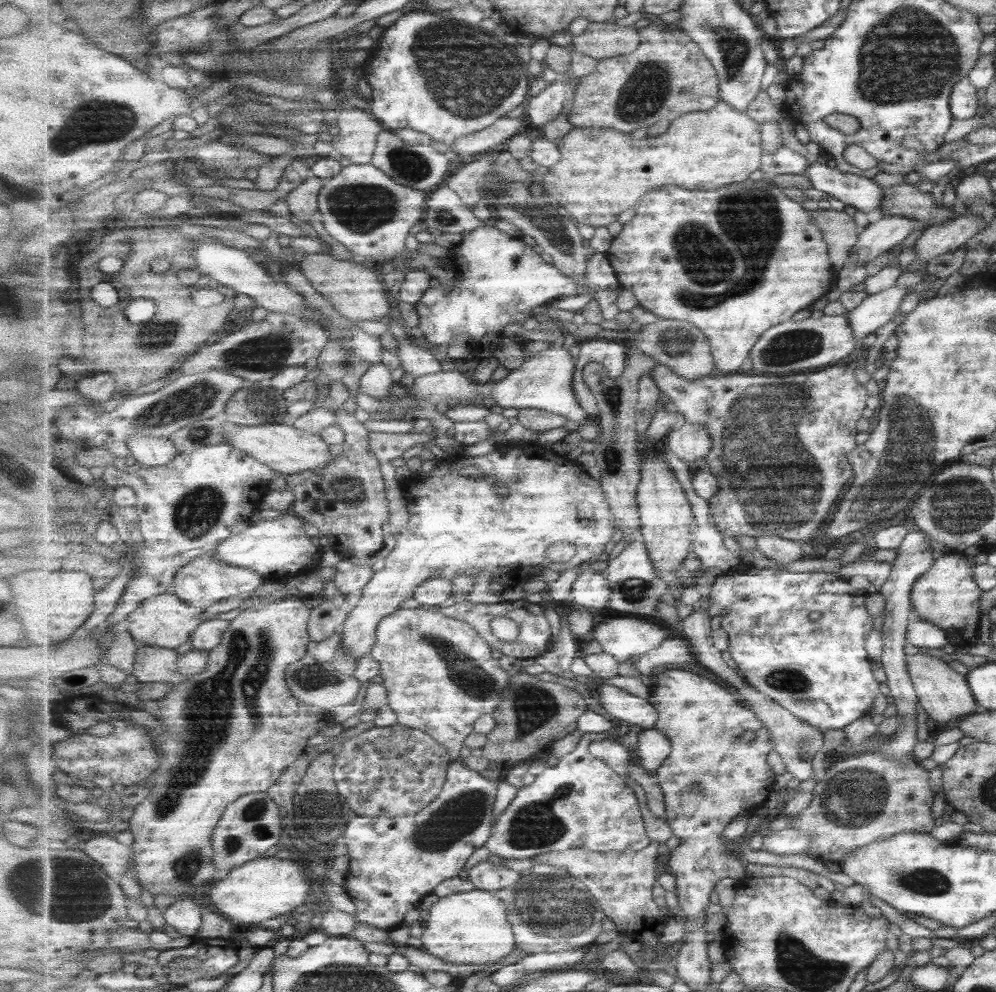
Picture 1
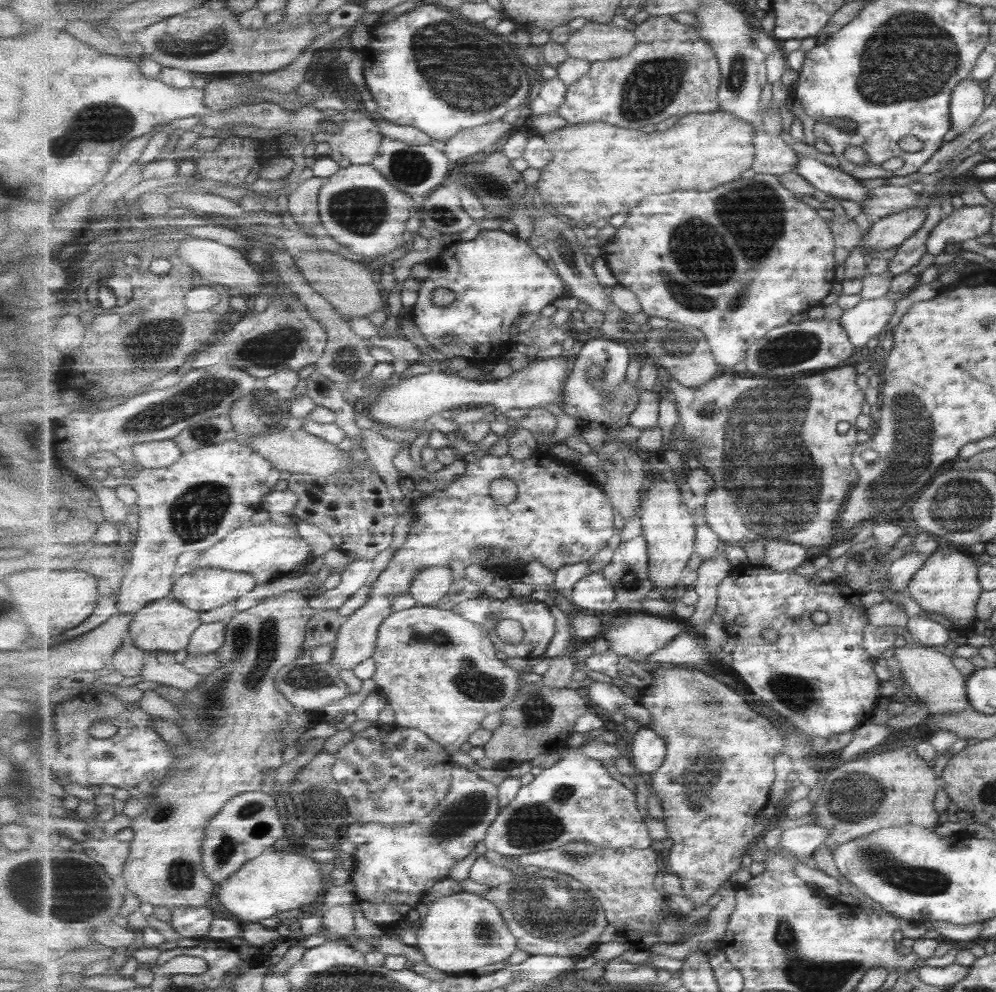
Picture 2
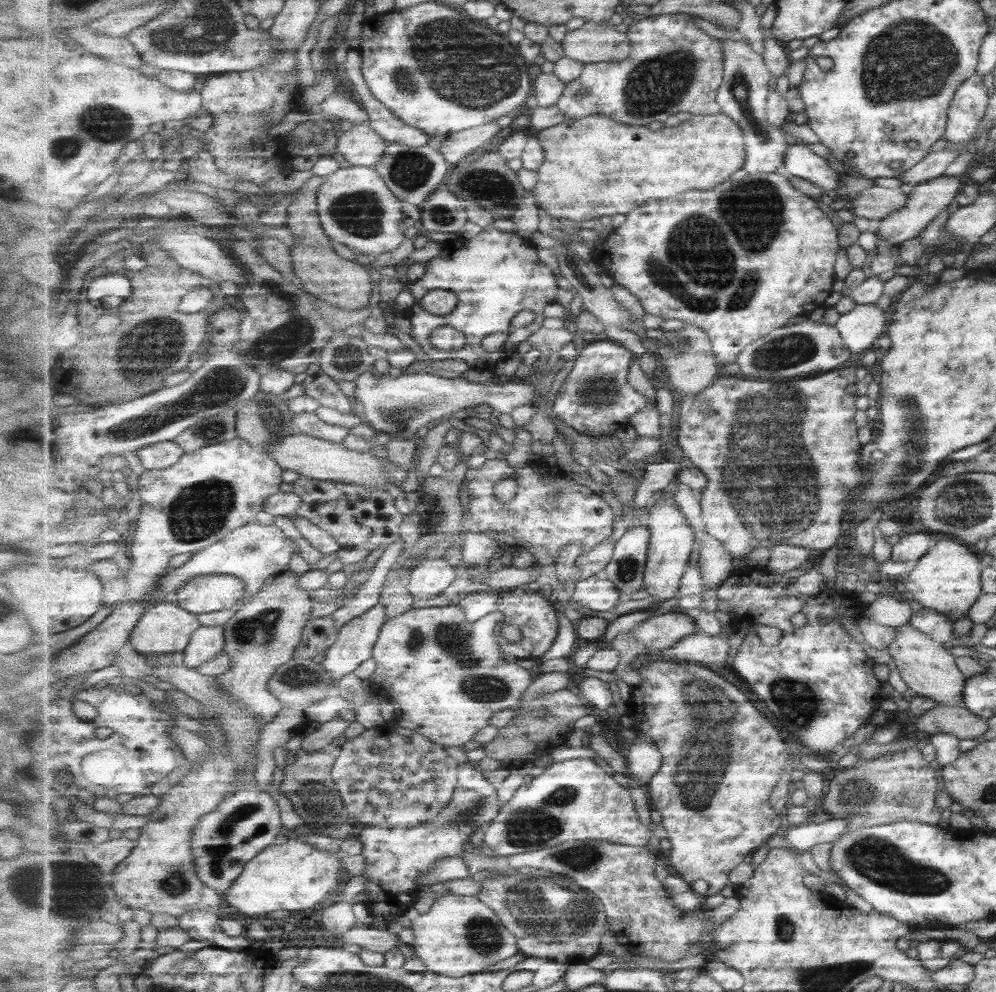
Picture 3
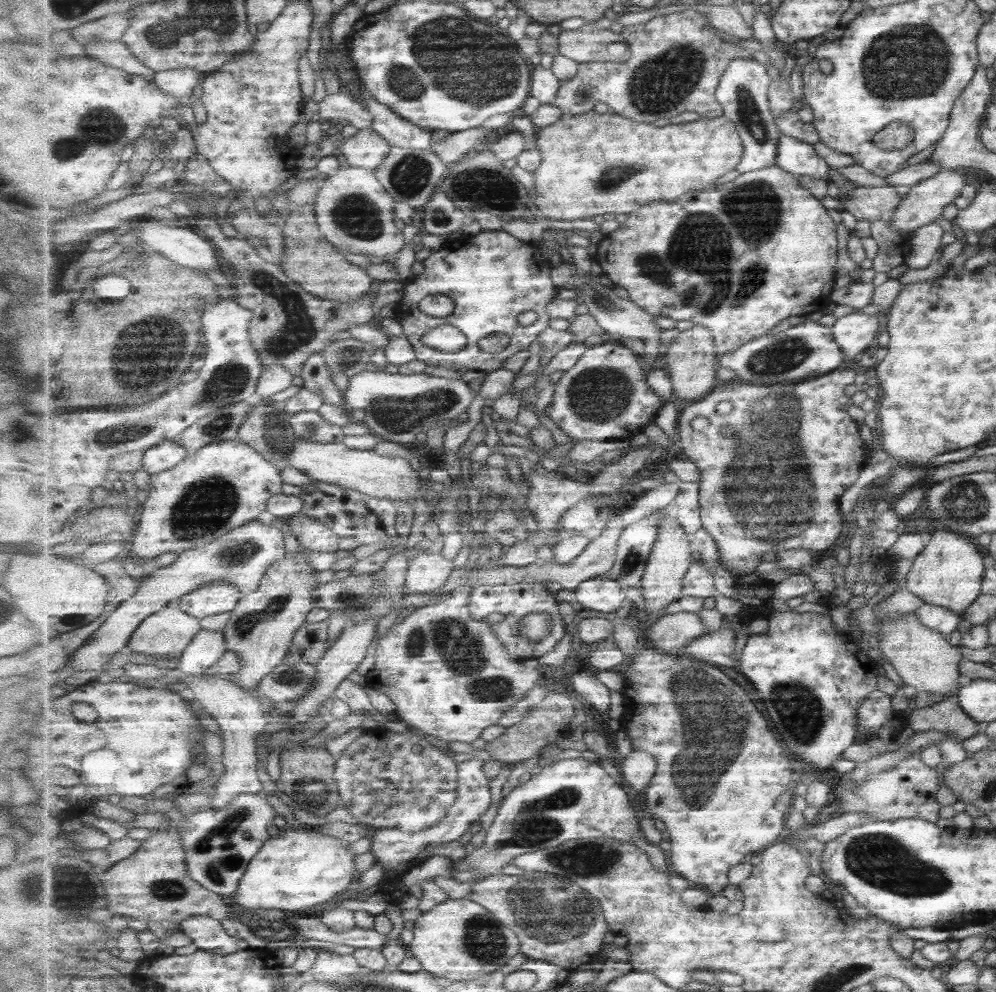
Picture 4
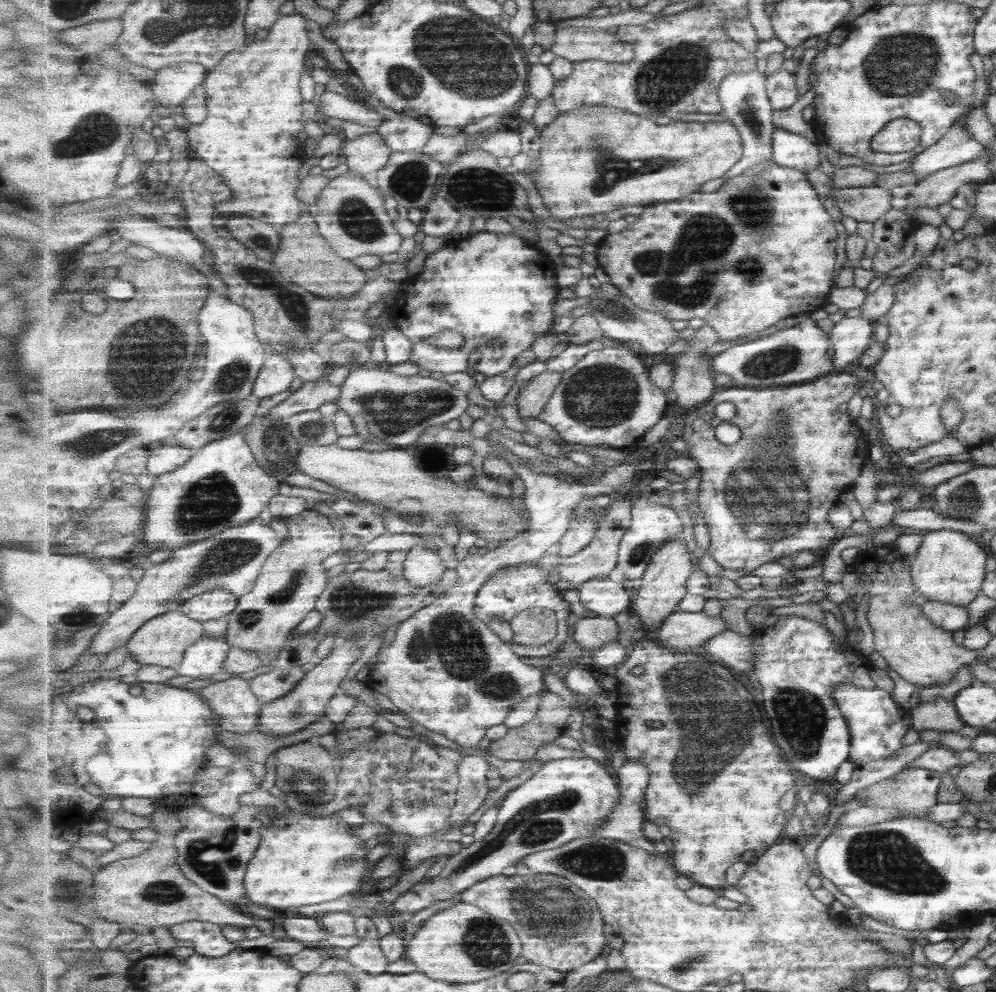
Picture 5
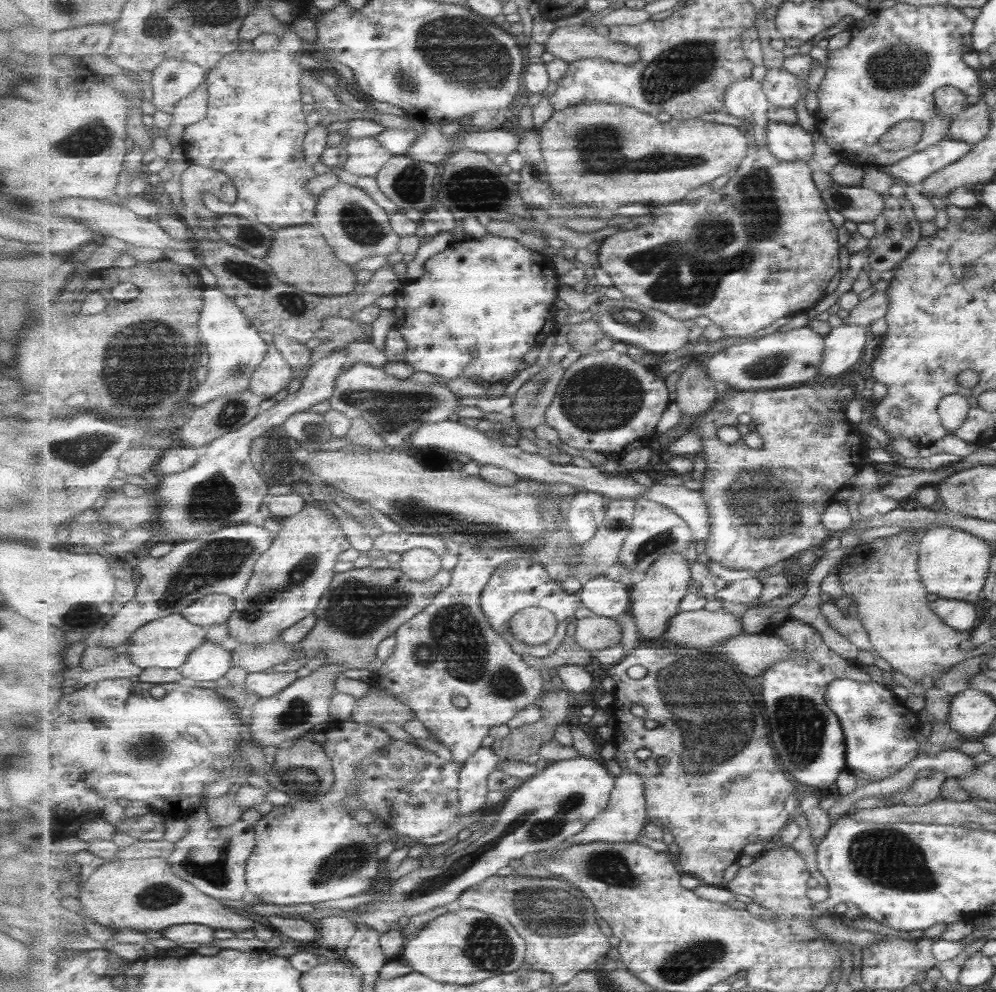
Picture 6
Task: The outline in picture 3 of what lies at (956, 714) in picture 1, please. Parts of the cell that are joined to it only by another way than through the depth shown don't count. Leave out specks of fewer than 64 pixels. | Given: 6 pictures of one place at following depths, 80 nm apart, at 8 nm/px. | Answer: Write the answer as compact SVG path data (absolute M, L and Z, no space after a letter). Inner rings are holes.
M912 624L897 628L893 640L886 647L884 658L897 666L898 672L909 690L917 695L936 700L938 706L963 706L962 691L967 678L961 675L953 663L954 657L943 648L943 642L937 642L934 638L923 634Z

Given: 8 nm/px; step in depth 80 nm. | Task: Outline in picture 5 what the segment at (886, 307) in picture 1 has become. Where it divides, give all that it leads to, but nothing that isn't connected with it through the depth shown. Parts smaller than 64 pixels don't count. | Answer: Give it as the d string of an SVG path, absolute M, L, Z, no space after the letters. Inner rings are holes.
M861 315L845 317L830 330L832 348L835 349L834 372L843 372L845 366L863 356L873 341L873 330L875 321Z

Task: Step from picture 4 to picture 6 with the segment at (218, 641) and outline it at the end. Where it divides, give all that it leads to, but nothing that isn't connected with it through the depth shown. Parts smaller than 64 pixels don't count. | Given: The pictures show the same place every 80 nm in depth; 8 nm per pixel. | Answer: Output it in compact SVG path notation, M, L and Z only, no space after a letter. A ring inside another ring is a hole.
M202 642L187 658L186 663L180 666L184 678L194 681L219 680L232 667L232 651L225 650L221 644Z

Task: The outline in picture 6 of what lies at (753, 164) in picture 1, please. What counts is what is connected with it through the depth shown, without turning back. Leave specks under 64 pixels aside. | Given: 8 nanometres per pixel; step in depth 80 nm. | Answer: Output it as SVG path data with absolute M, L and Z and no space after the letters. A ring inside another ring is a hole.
M603 102L583 103L577 106L567 108L566 110L555 110L553 118L549 120L539 130L540 144L542 145L542 155L547 167L547 174L550 176L551 188L554 188L554 194L562 200L563 204L570 206L592 206L603 212L607 210L616 210L623 206L631 206L631 204L673 204L687 198L687 194L693 188L699 188L703 184L709 184L713 180L717 180L719 176L737 170L738 166L746 158L748 150L750 150L750 140L745 132L735 126L727 126L727 124L713 124L713 122L704 122L701 118L676 120L671 119L669 122L659 122L655 116L649 113L640 112L638 109L623 107L615 104L607 104Z

